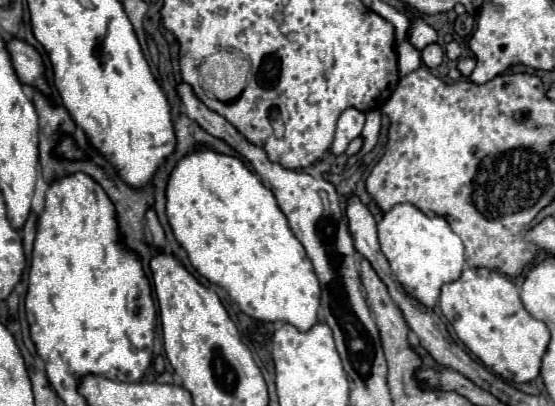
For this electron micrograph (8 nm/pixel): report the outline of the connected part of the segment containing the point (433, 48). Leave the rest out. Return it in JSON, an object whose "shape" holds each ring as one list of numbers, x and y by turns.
{"shape":[[429,44,429,46,425,46,425,48,421,50,421,58,423,58,425,66,437,68,444,58,444,51,441,50,439,44]]}

